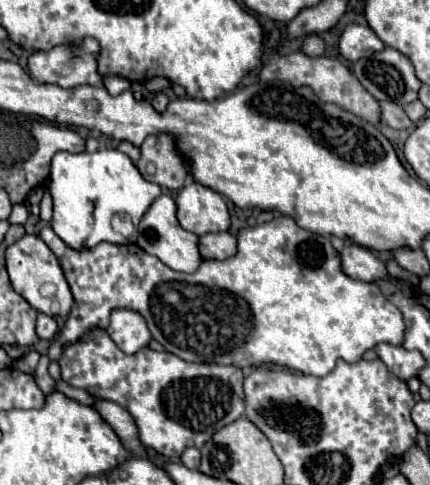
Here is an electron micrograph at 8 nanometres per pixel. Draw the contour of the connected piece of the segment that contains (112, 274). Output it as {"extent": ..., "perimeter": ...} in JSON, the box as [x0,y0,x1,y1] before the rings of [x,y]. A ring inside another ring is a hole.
{"extent":[38,216,404,376],"perimeter":[[[278,216],[256,228],[240,230],[236,256],[224,262],[204,260],[194,274],[170,270],[136,244],[118,246],[102,242],[94,250],[76,252],[64,246],[50,224],[44,224],[38,236],[56,254],[74,296],[66,326],[48,348],[48,358],[54,362],[60,360],[60,352],[68,342],[76,342],[94,326],[106,328],[112,308],[134,308],[140,312],[148,322],[154,340],[188,362],[234,364],[238,368],[272,362],[300,370],[302,374],[326,376],[336,366],[336,360],[354,364],[362,360],[366,350],[372,350],[380,342],[394,346],[404,342],[402,312],[382,294],[380,286],[376,282],[362,282],[346,276],[330,238],[302,230],[290,216]]]}

